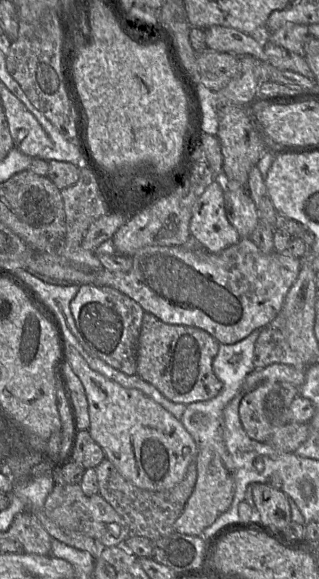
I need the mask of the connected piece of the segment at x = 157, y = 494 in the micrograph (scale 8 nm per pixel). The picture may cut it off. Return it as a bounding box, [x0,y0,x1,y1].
[96,460,197,540]

